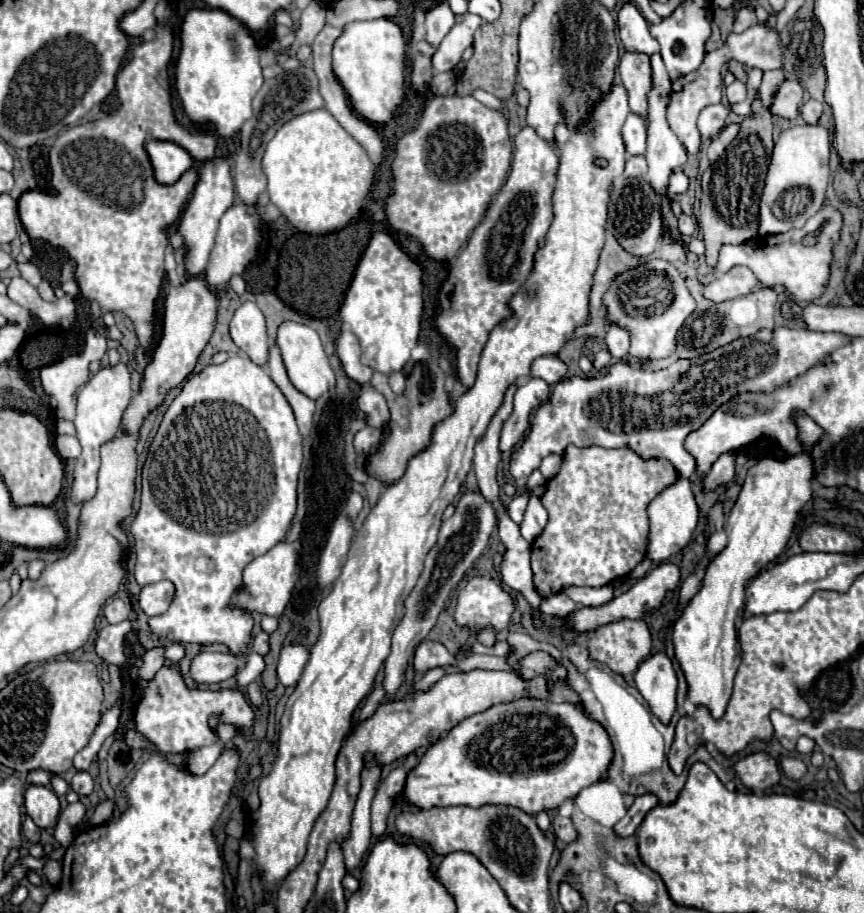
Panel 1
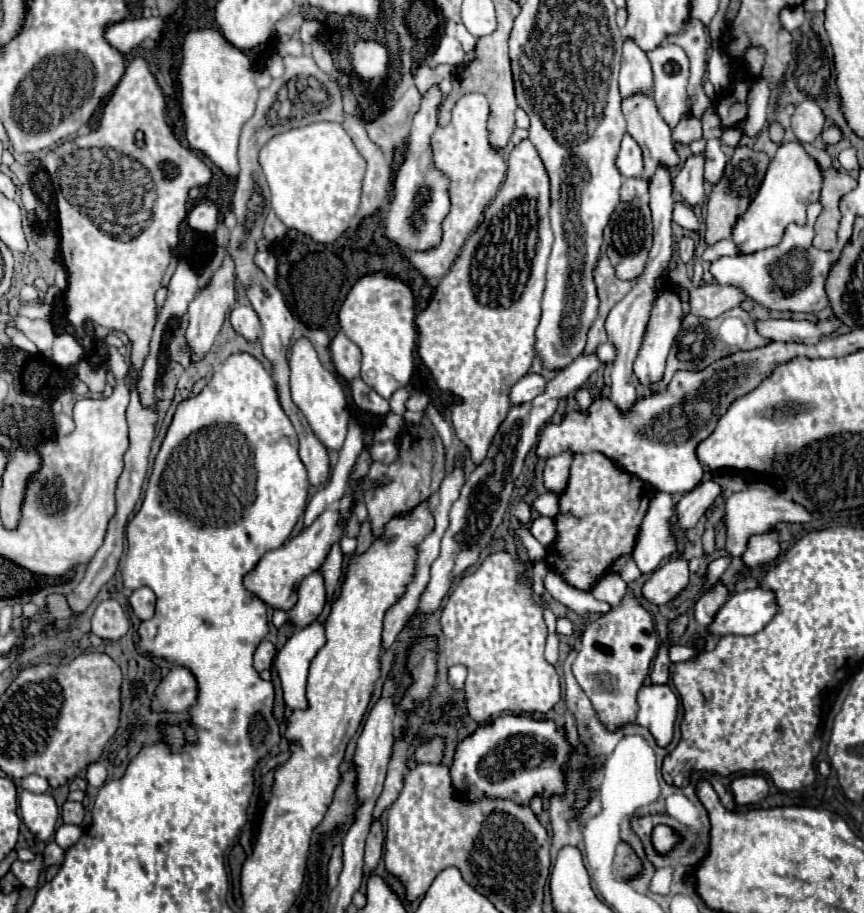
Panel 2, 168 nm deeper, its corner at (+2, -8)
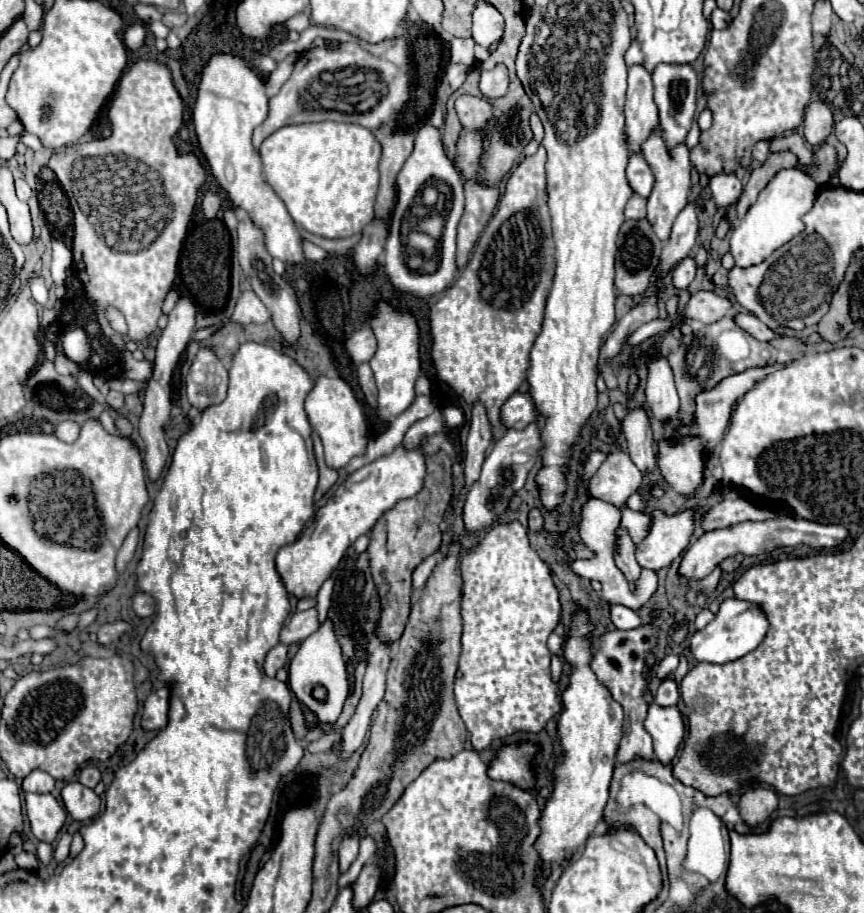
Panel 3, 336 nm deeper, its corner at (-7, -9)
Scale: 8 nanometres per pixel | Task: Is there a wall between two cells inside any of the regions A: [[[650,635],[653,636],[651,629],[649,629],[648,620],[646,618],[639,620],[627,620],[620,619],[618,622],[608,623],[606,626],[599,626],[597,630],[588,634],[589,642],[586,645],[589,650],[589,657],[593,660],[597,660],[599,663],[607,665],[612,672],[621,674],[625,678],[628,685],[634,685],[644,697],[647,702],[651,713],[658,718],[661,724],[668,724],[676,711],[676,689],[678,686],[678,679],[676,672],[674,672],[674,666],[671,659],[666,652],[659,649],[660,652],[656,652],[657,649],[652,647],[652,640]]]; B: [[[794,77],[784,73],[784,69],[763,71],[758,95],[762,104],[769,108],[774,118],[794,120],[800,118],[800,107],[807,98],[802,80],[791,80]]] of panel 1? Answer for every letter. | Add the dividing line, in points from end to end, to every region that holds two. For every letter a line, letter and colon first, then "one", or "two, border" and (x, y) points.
A: two, border (654, 649), (635, 669), (632, 676), (633, 684)
B: two, border (788, 76), (775, 89), (769, 107)

